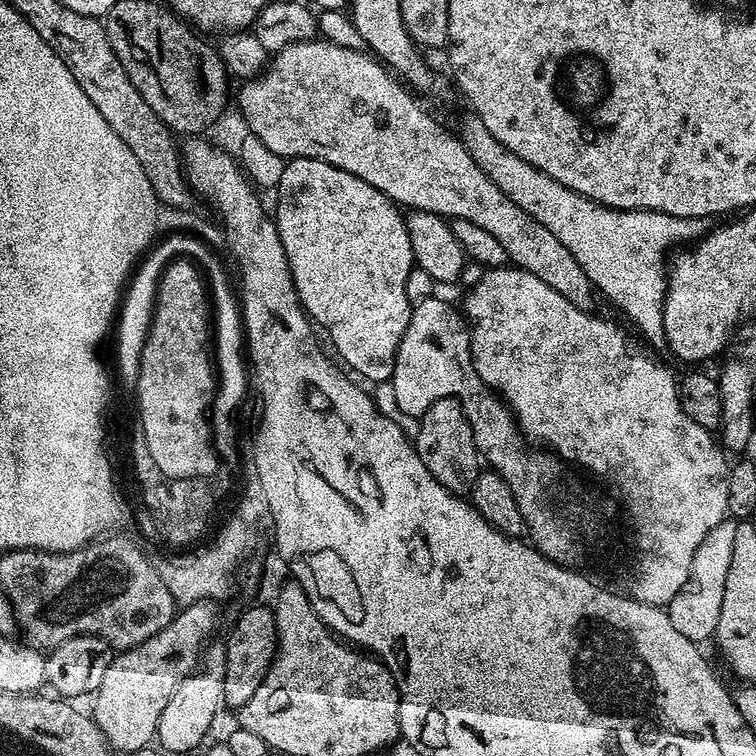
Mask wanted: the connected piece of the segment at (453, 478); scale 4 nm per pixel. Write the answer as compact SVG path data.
M452 396L438 398L434 406L420 413L414 429L414 443L418 458L422 458L426 470L430 470L430 474L434 474L434 478L442 482L446 490L453 494L471 493L482 471L482 457L476 448L470 422L466 422L466 414L462 414L459 400Z

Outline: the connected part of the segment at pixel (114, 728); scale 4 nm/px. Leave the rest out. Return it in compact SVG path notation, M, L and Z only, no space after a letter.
M209 599L188 607L181 607L172 617L172 623L158 630L154 638L146 638L146 642L142 642L136 648L123 649L109 659L106 674L102 678L102 686L98 686L94 699L91 701L92 708L90 707L90 715L102 730L104 737L108 739L109 746L117 748L121 754L127 754L130 750L147 748L155 741L158 718L162 718L162 710L166 702L170 702L170 694L174 694L182 678L197 671L201 663L202 645L216 628L216 604L215 599Z

